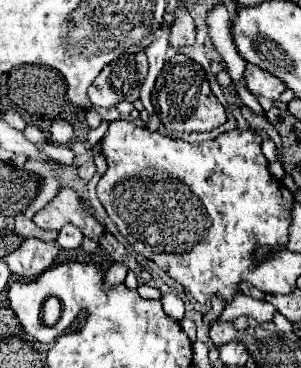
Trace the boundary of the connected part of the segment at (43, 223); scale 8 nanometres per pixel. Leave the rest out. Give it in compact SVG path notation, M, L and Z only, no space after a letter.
M62 188L60 194L34 216L34 222L42 230L58 230L64 224L74 224L94 242L100 242L104 236L104 226L84 210L80 196L72 188Z

